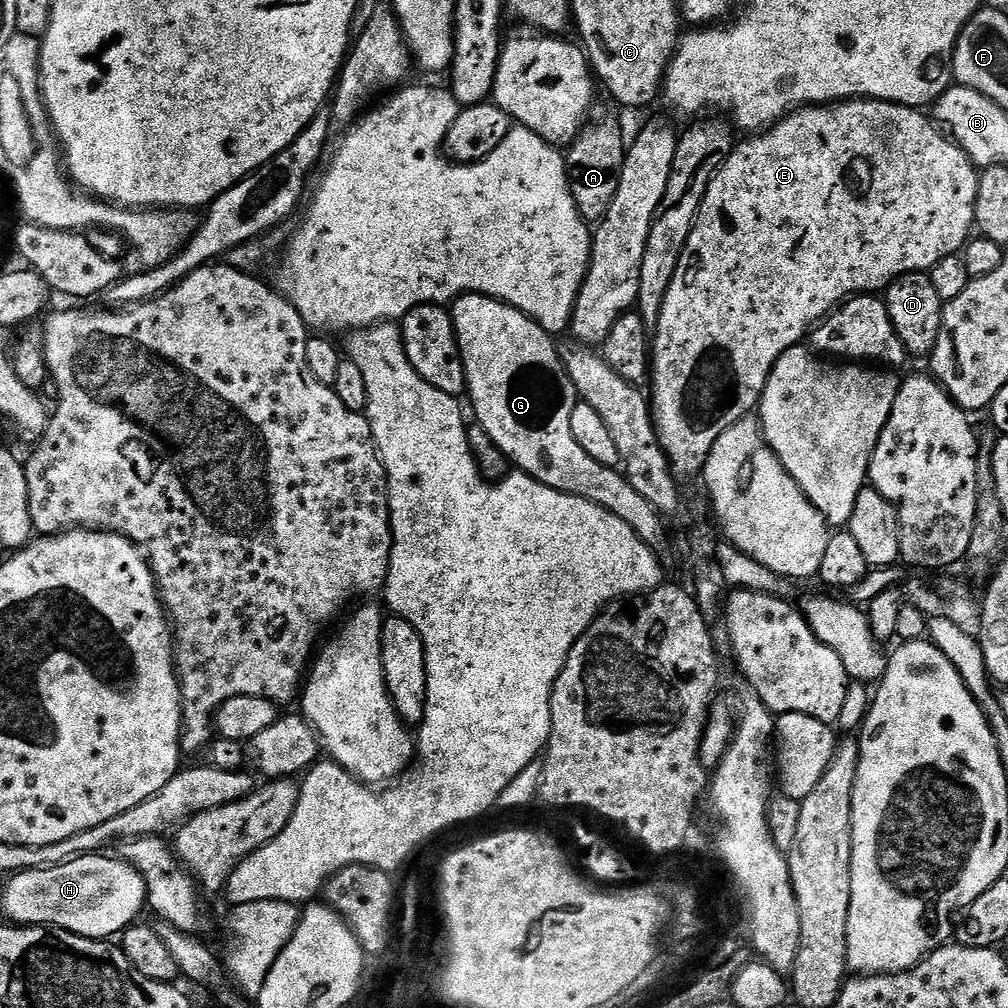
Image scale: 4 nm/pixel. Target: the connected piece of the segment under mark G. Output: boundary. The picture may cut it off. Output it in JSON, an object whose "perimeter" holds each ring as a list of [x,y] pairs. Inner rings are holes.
{"perimeter":[[[463,292],[451,301],[450,311],[464,363],[466,396],[472,399],[472,408],[476,411],[475,423],[484,428],[496,447],[519,471],[528,473],[554,490],[586,498],[610,510],[610,514],[618,514],[618,518],[622,518],[622,522],[634,529],[642,542],[646,542],[646,546],[650,546],[650,550],[660,559],[661,565],[668,566],[672,560],[672,548],[668,545],[667,534],[664,533],[665,521],[657,509],[634,486],[630,486],[623,471],[594,462],[594,458],[590,458],[590,454],[586,454],[586,450],[582,450],[582,446],[574,442],[574,434],[570,430],[570,414],[574,414],[578,397],[574,382],[560,360],[557,341],[552,341],[555,339],[548,331],[538,326],[538,322],[534,322],[526,314],[522,314],[522,310],[483,296],[481,292]]]}

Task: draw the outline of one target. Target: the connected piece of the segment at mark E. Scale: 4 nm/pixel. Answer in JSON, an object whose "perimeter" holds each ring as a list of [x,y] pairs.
{"perimeter":[[[867,98],[805,106],[789,111],[783,120],[763,132],[749,135],[741,144],[739,141],[724,160],[724,165],[716,171],[702,198],[690,238],[682,250],[682,258],[678,258],[678,270],[674,270],[670,290],[666,290],[660,317],[650,340],[652,425],[656,427],[656,436],[668,456],[668,465],[674,477],[699,477],[703,473],[704,463],[714,442],[718,442],[718,438],[730,426],[734,426],[734,422],[749,415],[759,405],[760,396],[778,358],[786,354],[786,350],[797,347],[803,341],[800,339],[803,336],[805,339],[828,313],[857,294],[883,293],[900,276],[911,272],[928,272],[939,260],[957,255],[968,243],[976,222],[974,202],[978,198],[980,172],[969,164],[968,155],[957,146],[955,140],[937,127],[933,117],[924,115],[928,114],[919,108]]]}

